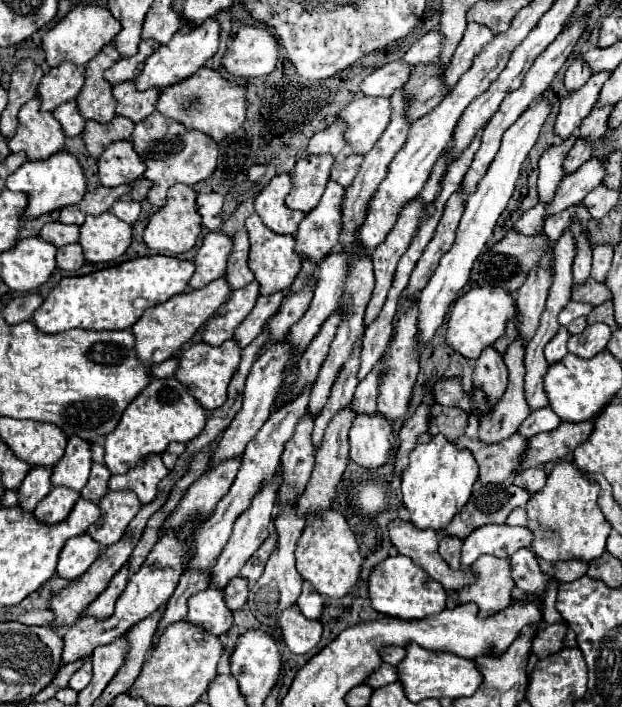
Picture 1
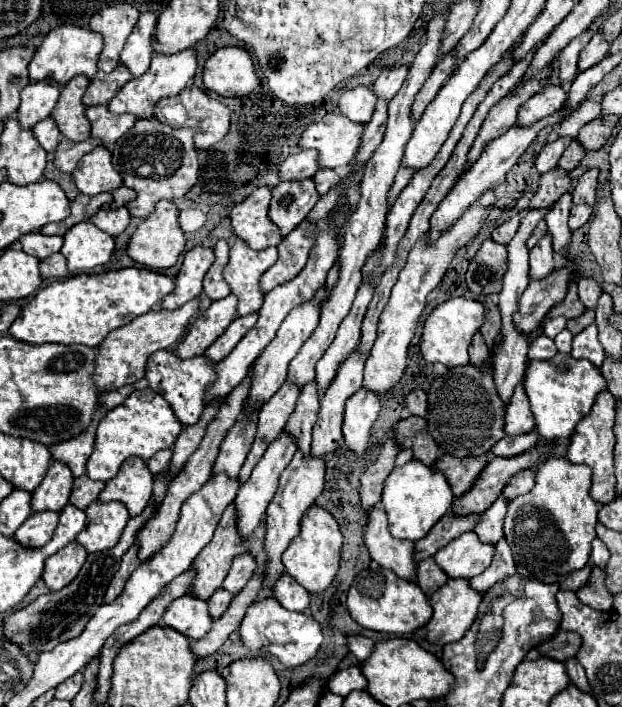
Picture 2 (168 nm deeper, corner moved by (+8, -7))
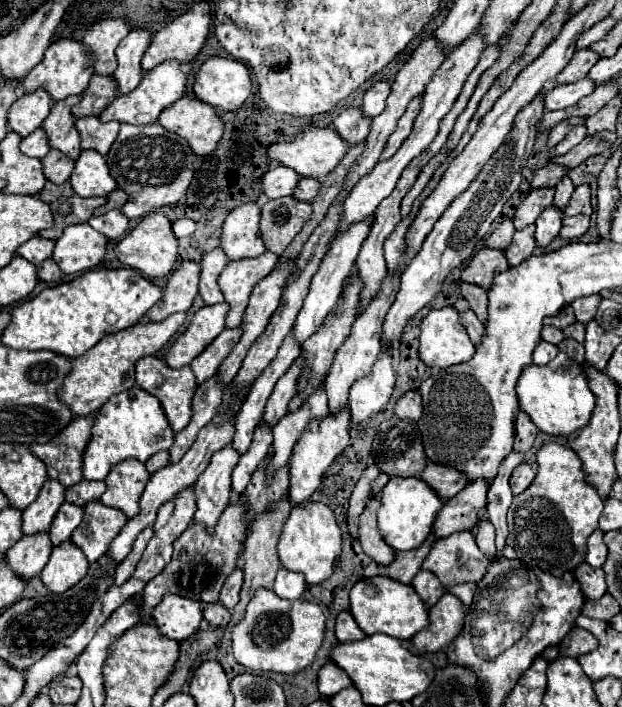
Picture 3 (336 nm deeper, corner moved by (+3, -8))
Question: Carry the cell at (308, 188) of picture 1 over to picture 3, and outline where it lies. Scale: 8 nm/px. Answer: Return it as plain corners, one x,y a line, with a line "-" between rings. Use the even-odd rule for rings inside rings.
293,195
281,199
269,199
261,211
261,237
265,247
281,255
285,247
295,239
301,227
311,217
311,203
299,201

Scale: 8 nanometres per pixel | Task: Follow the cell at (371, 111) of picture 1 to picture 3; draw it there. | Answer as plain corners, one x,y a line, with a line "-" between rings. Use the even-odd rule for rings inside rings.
313,127
309,131
299,133
293,141
287,143
273,143
267,151
271,161
277,161
281,165
287,165
291,169
295,169
299,175
303,177
313,177
313,179
323,179
325,175
329,175
345,157
347,153
347,143
343,143
343,137
331,129
331,127

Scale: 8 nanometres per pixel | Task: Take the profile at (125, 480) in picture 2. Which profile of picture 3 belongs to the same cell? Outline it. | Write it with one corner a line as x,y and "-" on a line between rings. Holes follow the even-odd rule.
125,459
117,463
107,475
107,491
101,495
101,503
121,509
129,519
139,513
139,497
149,481
145,465
137,459

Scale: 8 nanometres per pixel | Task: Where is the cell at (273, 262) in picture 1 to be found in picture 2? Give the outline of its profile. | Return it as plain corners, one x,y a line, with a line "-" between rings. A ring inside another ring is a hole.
234,242
230,248
230,260
222,272
226,278
230,292
238,298
238,316
248,316
252,312
258,312
262,306
264,294
258,290
260,276
276,262
278,250
266,248
266,250
250,250
244,242

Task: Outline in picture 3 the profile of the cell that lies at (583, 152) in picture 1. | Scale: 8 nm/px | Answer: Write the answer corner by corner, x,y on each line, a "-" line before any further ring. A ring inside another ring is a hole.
553,187
533,189
515,211
515,219
513,219
515,229
523,229
523,227
535,223
535,219
541,215
543,207
549,207
553,203
553,193
555,193

